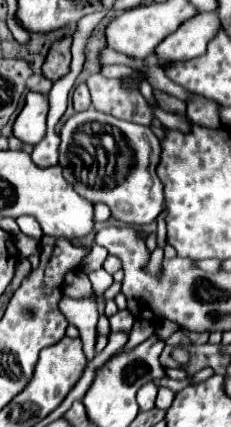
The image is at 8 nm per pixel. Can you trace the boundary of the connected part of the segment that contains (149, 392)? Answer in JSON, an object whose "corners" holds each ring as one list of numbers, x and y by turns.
{"corners":[[154,381,140,387,140,391,138,391,138,405,140,405,140,411,148,411,148,409,154,407,156,393,158,393,158,385,156,385]]}

